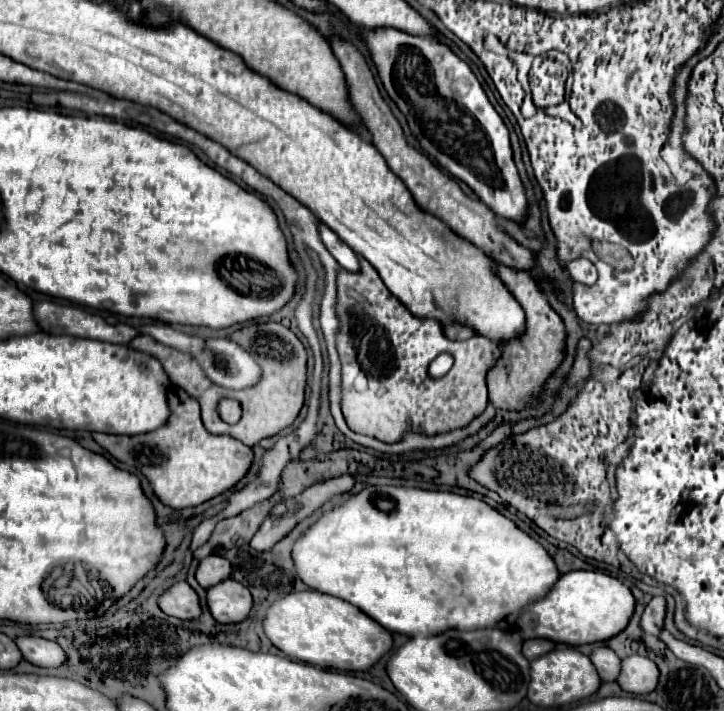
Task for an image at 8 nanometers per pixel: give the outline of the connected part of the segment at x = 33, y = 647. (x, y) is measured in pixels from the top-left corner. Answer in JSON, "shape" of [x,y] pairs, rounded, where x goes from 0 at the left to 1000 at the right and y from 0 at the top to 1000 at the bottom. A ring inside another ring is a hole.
{"shape":[[[30,893],[22,896],[22,907],[30,916],[33,927],[41,930],[44,935],[55,938],[80,938],[88,930],[88,918],[80,904],[47,896],[47,893]]]}

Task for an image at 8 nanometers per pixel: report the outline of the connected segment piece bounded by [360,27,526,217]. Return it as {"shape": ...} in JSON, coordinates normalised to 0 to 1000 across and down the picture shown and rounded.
{"shape":[[[541,38],[500,41],[497,49],[533,131],[558,159],[580,210],[641,255],[682,300],[691,305],[721,305],[727,300],[727,277],[707,224],[702,181],[649,91],[597,52],[566,49]]]}

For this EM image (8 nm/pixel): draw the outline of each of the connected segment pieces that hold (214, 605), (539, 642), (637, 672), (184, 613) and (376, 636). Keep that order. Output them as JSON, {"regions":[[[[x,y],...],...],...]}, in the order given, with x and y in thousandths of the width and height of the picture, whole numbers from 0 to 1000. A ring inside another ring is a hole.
{"regions":[[[[309,814],[285,828],[285,848],[293,868],[304,876],[334,873],[348,851],[348,840],[337,823],[323,814]]],[[[729,899],[729,902],[724,902],[724,907],[721,907],[721,918],[724,918],[724,924],[729,924],[732,930],[738,927],[738,924],[746,924],[749,918],[757,918],[760,913],[765,913],[768,907],[765,907],[765,902],[760,902],[760,899]]],[[[870,921],[859,927],[859,944],[851,958],[862,972],[890,977],[903,972],[903,963],[909,961],[909,938],[892,924]]],[[[246,817],[238,826],[232,826],[221,837],[218,854],[229,865],[246,868],[246,871],[271,871],[276,865],[273,837],[257,817]]],[[[409,831],[378,845],[362,873],[367,896],[392,921],[464,944],[506,944],[539,910],[541,893],[494,854],[439,831]]]]}

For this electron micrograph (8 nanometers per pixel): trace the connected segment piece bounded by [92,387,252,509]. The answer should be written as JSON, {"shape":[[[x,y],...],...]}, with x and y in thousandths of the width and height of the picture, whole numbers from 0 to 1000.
{"shape":[[[249,544],[232,547],[232,592],[215,606],[196,612],[146,612],[127,609],[127,617],[166,651],[196,665],[213,696],[238,716],[276,710],[326,682],[348,651],[348,632],[315,612],[282,606],[273,564]]]}

